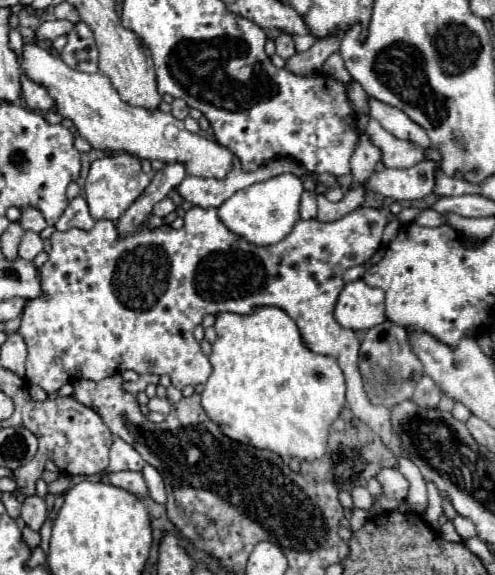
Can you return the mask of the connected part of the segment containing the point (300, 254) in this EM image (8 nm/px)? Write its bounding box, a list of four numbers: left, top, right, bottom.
[19,208,427,514]

